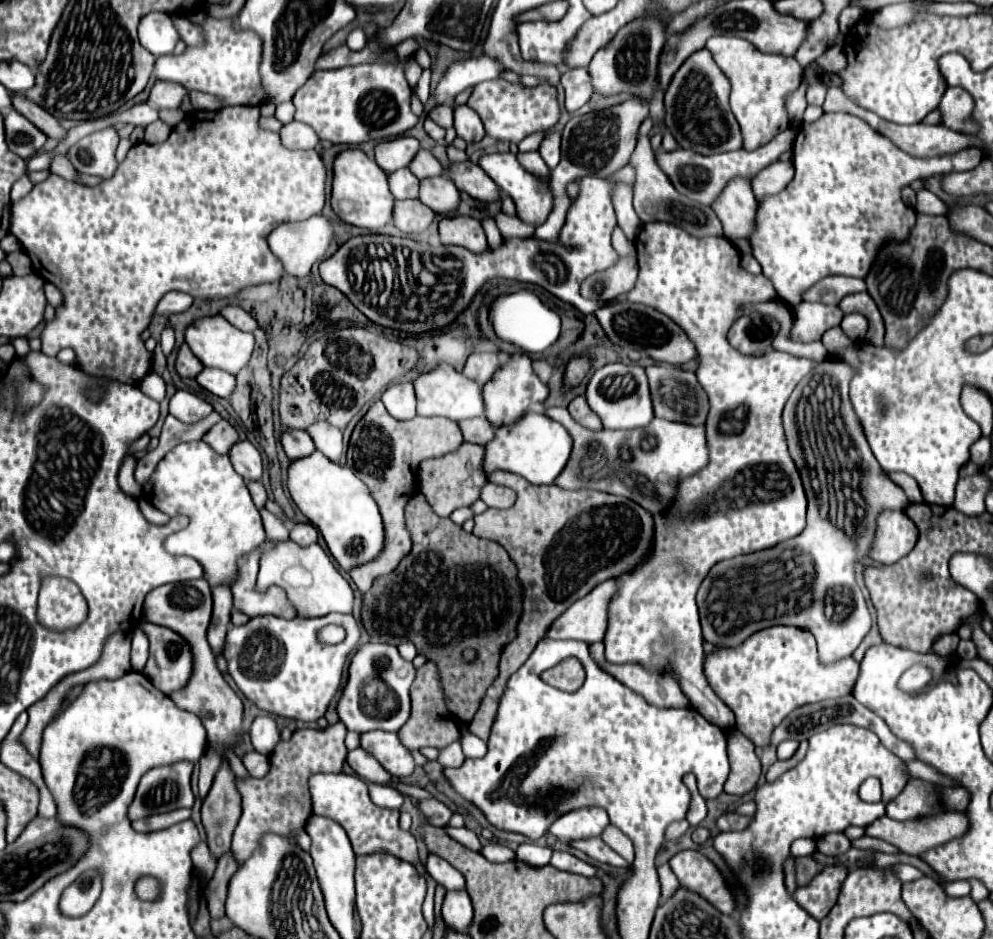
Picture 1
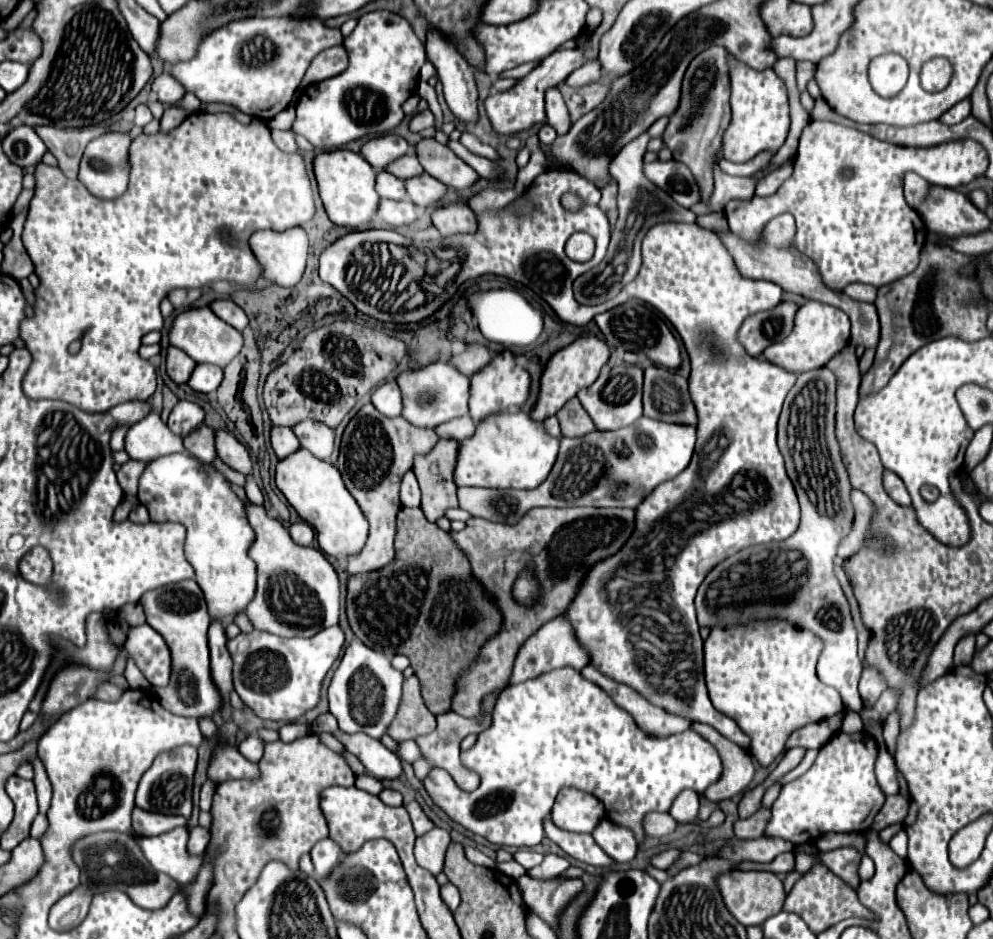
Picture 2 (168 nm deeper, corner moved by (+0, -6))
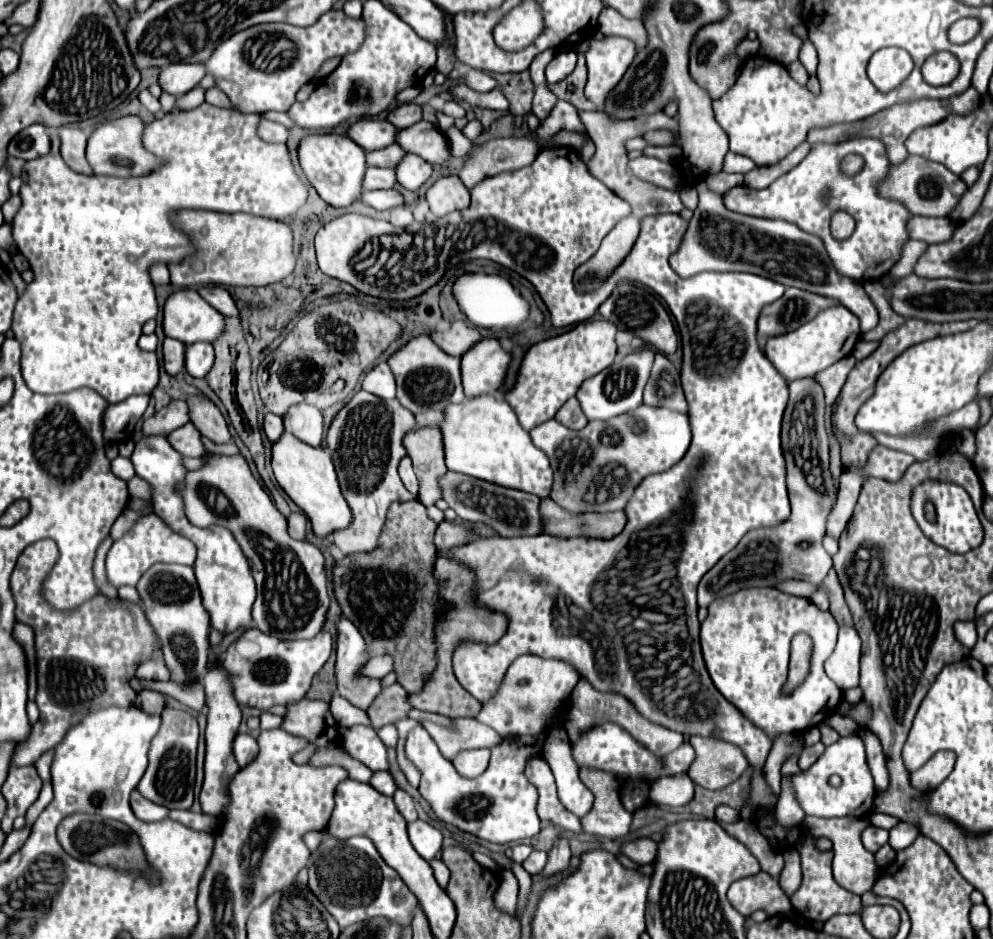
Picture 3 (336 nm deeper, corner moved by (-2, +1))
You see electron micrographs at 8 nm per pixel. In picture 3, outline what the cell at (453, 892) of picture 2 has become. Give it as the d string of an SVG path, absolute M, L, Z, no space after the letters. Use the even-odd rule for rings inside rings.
M432 860L430 866L432 866L432 870L434 870L434 878L436 878L436 882L438 882L442 888L446 888L448 882L450 882L450 870L444 866L442 860Z

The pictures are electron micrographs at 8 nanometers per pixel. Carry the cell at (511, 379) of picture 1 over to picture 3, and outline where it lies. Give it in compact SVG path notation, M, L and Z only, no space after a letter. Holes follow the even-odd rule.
M484 338L472 352L462 356L462 384L468 398L498 392L504 386L512 354L506 352L498 340Z

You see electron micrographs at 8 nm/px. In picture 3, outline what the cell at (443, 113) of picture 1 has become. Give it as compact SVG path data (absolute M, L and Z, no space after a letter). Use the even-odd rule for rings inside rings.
M400 104L394 112L388 114L388 120L400 130L408 128L408 126L422 120L422 106L418 106L418 104Z

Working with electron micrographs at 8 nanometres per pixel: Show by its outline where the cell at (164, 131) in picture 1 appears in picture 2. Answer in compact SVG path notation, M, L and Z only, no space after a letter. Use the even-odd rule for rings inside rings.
M168 107L160 119L160 131L170 131L174 127L178 127L182 123L182 119L186 119L186 111L182 107Z

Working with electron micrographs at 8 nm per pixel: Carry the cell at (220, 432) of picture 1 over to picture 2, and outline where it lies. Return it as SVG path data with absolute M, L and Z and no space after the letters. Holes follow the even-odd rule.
M198 425L190 435L184 439L184 447L200 461L212 463L216 459L216 449L214 449L214 429L206 425Z

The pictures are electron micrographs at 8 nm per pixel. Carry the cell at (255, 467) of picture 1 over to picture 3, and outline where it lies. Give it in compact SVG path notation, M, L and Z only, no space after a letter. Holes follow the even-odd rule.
M188 398L186 402L192 408L192 422L196 424L196 428L200 428L202 436L216 444L232 442L232 434L222 412L208 398Z

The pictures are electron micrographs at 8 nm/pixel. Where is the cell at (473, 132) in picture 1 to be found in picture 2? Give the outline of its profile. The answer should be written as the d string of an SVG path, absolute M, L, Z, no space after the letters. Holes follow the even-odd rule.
M428 27L424 45L426 45L428 61L436 67L438 79L444 85L444 97L446 97L446 103L452 109L452 113L464 123L476 121L478 119L478 111L476 111L478 89L476 89L476 83L474 83L474 71L472 71L470 63L466 63L466 59L462 59L462 55L458 55L458 49L450 47L450 43L446 43L446 39L442 39L442 33L434 31L434 27Z

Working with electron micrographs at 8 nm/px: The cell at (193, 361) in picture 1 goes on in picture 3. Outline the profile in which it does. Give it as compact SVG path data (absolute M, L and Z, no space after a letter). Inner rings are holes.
M166 338L164 340L164 368L170 376L176 376L184 370L186 362L186 346L180 340Z

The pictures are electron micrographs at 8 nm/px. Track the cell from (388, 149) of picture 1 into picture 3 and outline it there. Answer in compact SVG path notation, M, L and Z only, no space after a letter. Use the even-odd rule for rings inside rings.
M360 120L350 126L350 138L366 152L388 148L396 142L398 128L388 120Z

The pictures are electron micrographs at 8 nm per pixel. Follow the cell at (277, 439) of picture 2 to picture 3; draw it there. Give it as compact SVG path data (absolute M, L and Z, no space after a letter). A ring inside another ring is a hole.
M266 414L266 418L264 418L264 432L266 432L270 442L276 442L282 436L282 432L284 432L282 418L276 416L276 414Z

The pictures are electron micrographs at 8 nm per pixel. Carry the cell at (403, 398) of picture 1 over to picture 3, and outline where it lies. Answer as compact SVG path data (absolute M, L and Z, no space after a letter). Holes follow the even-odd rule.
M386 362L376 364L364 378L362 388L382 400L392 400L396 398L396 380Z

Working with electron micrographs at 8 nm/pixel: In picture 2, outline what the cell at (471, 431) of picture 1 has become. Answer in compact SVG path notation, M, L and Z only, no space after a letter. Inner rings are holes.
M458 417L458 419L452 419L452 421L446 421L438 427L434 427L436 435L440 437L446 437L446 439L466 439L474 433L474 421L470 417Z

